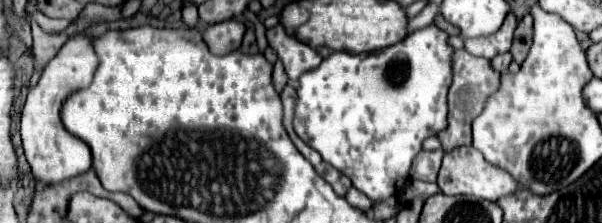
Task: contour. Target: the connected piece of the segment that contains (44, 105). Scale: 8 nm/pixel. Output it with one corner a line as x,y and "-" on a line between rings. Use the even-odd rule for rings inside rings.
88,37
68,39
62,45
62,49
56,53
56,57
48,61
38,85
32,87
26,97
26,103
22,109
22,129
20,129
22,147
32,167
32,175
42,185
54,185
92,169
90,147
82,139
70,135
64,129
60,121
60,107
70,93
74,93
80,87
88,87
92,83
96,65
98,65
96,53

